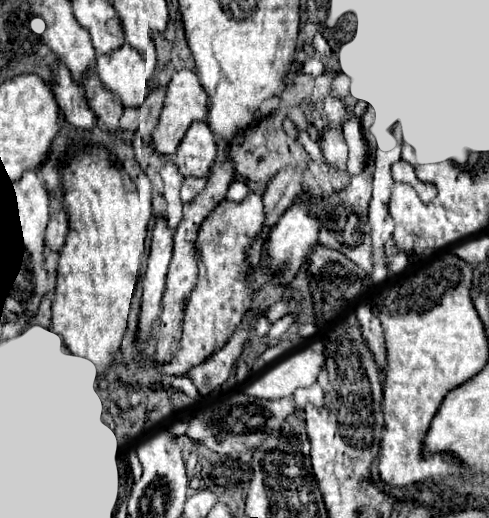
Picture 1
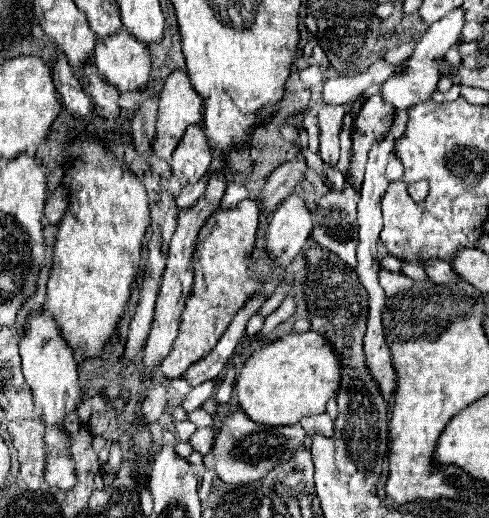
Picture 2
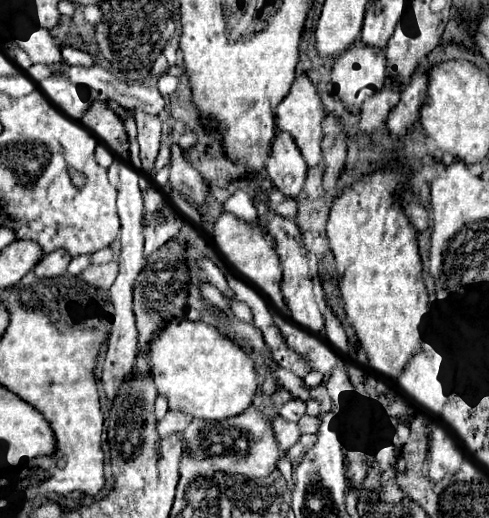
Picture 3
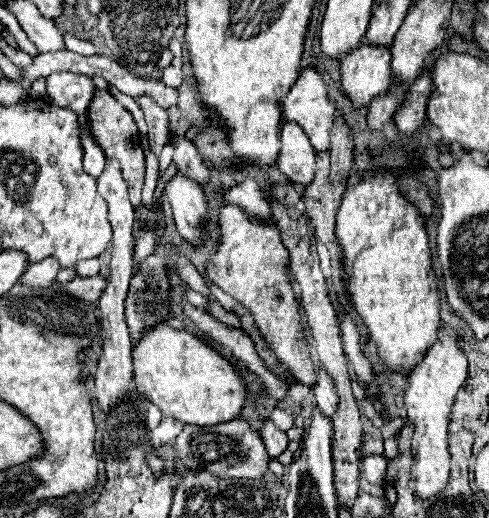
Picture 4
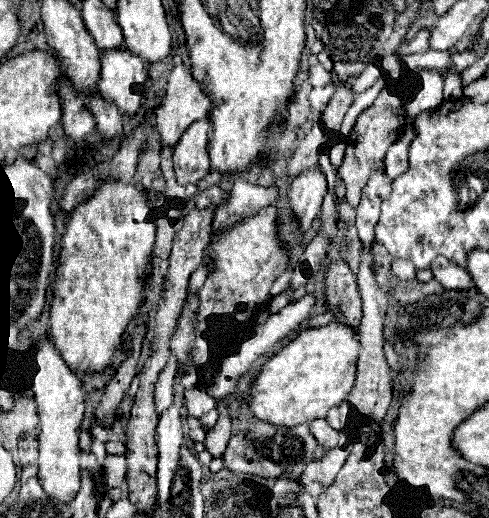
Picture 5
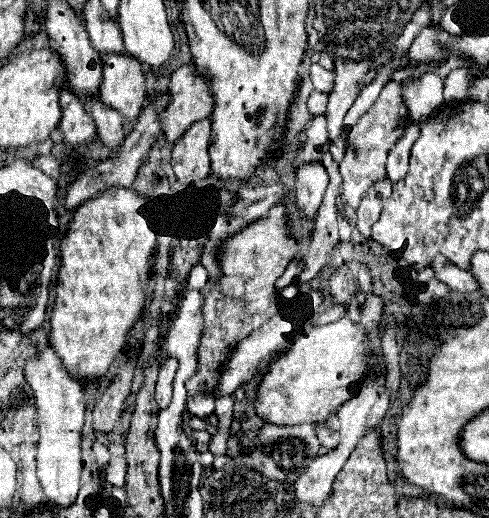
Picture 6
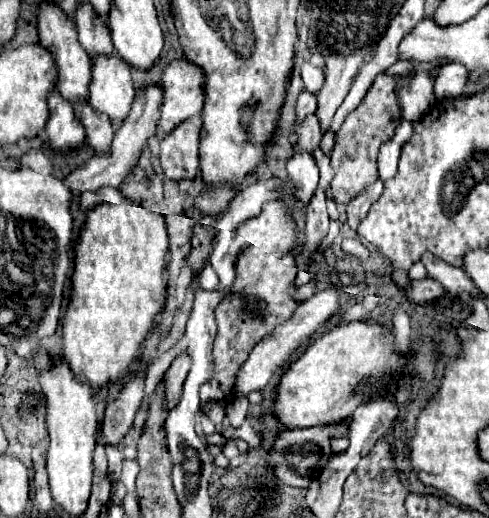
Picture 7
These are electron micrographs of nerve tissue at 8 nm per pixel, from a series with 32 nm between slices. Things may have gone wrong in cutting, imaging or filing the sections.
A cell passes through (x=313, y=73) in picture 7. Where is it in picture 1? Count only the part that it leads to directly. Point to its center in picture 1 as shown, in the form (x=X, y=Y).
(x=315, y=67)

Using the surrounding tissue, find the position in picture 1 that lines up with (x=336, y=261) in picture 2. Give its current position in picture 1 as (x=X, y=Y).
(x=348, y=265)

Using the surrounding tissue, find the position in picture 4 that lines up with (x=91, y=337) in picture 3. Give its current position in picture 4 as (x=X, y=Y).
(x=82, y=346)

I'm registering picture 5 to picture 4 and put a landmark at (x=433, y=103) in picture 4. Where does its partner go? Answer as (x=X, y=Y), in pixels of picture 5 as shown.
(x=55, y=103)

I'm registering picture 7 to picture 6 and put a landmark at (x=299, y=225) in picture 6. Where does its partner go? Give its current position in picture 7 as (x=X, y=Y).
(x=288, y=222)

